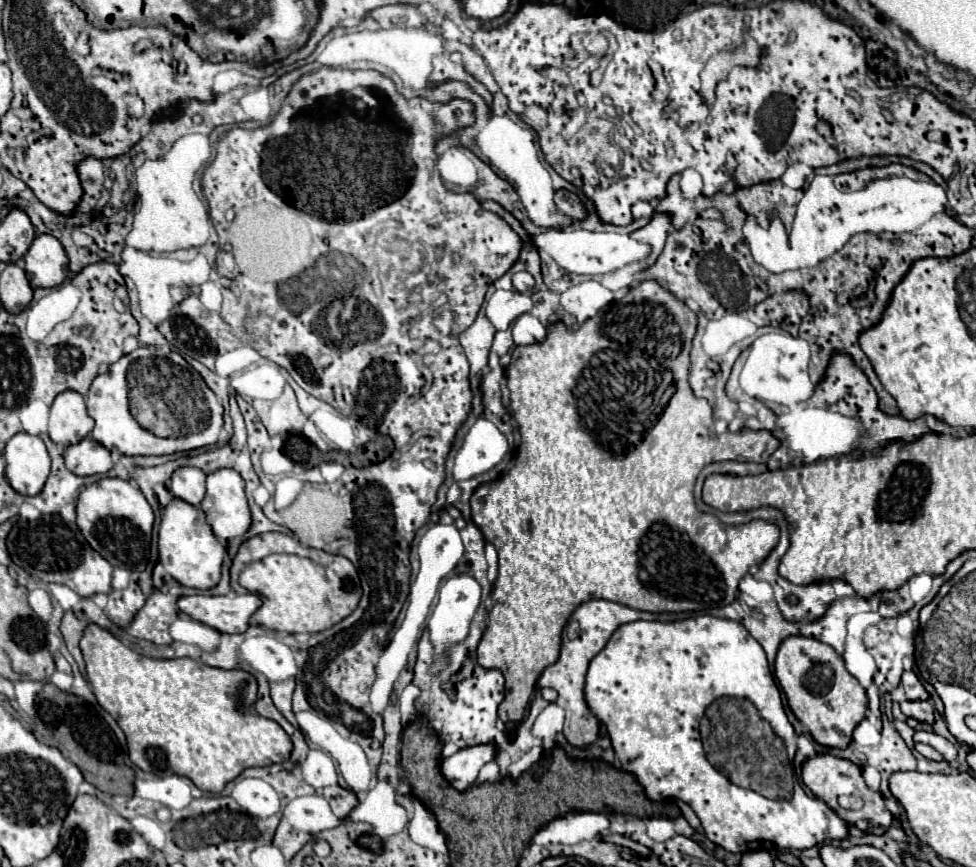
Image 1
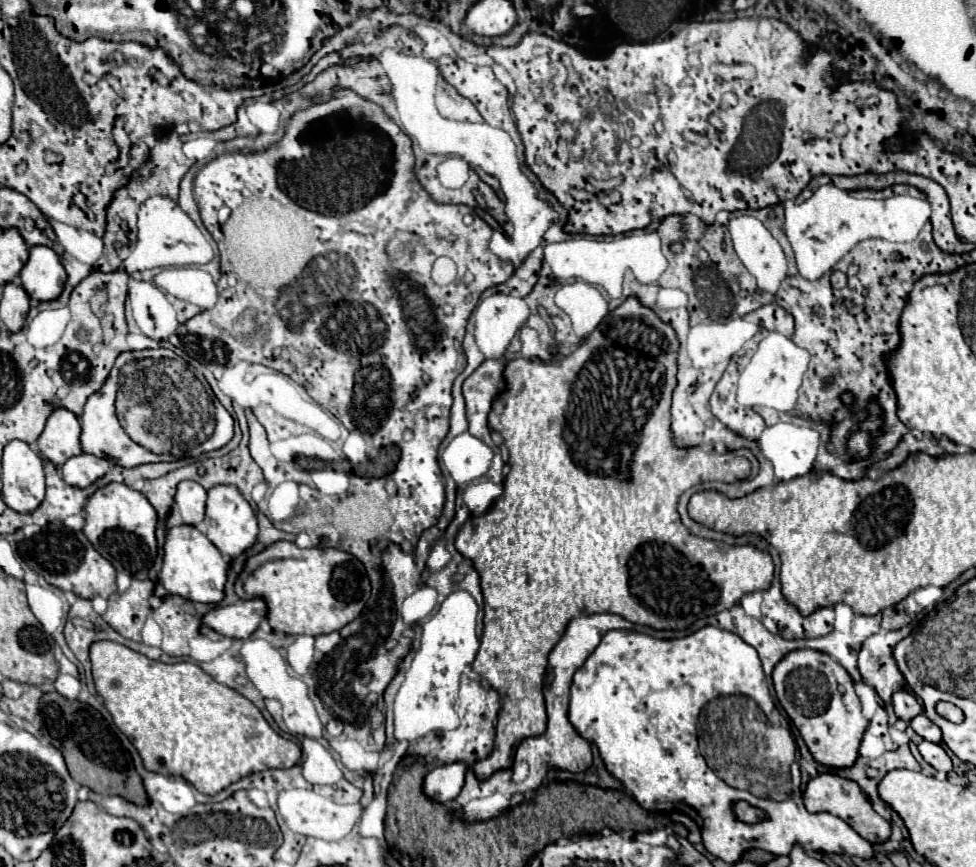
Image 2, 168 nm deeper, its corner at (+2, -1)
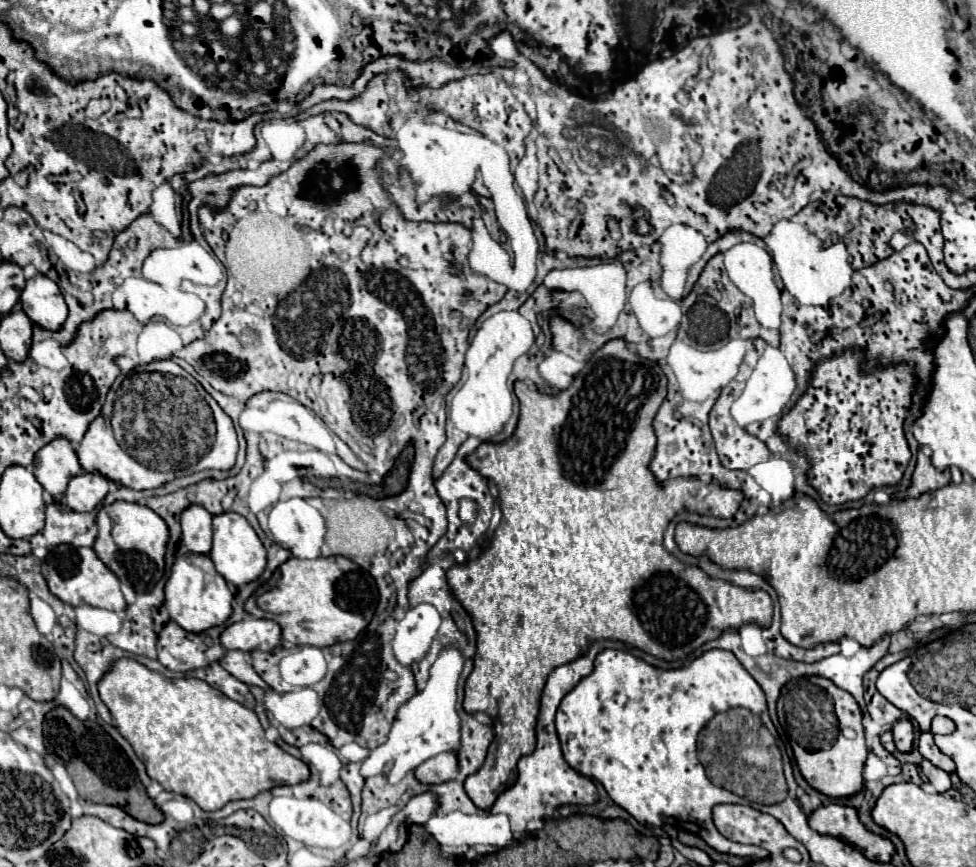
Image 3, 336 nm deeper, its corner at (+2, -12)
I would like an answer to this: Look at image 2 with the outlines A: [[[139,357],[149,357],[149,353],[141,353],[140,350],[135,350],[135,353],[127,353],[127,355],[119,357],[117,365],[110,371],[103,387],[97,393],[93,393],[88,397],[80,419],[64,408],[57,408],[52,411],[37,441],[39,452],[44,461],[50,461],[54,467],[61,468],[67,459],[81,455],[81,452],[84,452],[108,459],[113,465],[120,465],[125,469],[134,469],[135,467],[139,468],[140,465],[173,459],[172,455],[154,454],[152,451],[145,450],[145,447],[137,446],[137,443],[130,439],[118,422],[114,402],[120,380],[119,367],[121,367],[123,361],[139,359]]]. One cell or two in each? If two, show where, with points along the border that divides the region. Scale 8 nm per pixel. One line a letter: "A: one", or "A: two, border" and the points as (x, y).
A: two, border (80, 419), (79, 441), (82, 451)

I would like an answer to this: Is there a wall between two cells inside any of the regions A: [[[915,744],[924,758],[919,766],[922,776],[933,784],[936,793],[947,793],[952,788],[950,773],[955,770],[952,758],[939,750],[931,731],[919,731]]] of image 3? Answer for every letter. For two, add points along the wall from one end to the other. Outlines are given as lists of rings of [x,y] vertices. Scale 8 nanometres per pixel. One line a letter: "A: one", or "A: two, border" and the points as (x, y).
A: two, border (924, 759), (928, 759), (949, 773)

